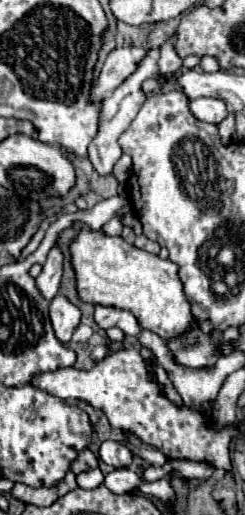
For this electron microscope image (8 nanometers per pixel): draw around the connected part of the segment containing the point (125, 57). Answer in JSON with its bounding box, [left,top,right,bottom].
[90,46,146,104]

